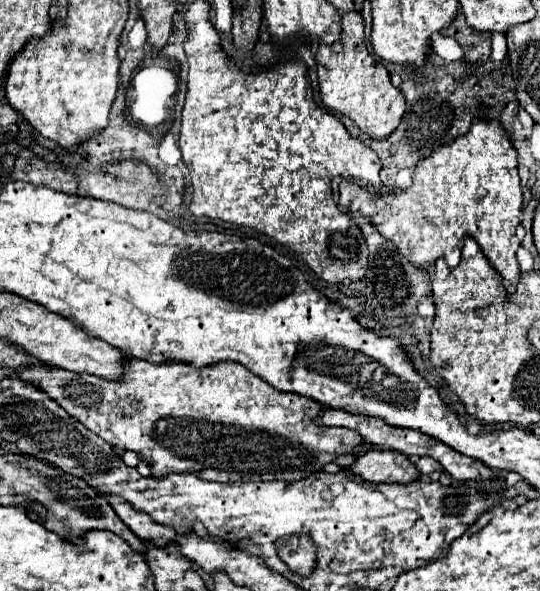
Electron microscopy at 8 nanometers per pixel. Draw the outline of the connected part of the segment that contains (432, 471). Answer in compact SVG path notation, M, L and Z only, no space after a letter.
M421 457L421 459L417 461L417 469L421 471L421 475L431 477L431 481L439 481L439 477L441 477L441 473L443 473L441 463L437 463L437 461L431 459L431 457Z

